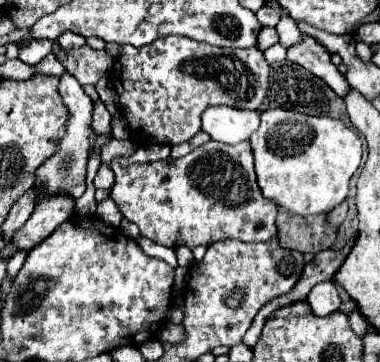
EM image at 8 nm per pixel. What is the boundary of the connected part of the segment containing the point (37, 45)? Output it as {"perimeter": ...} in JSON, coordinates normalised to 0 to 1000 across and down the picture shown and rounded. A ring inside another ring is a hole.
{"perimeter":[[[89,108],[79,113],[68,130],[53,130],[53,146],[47,157],[74,174],[74,180],[89,180],[89,174],[105,174],[142,130],[142,113],[116,113],[116,108]]]}

